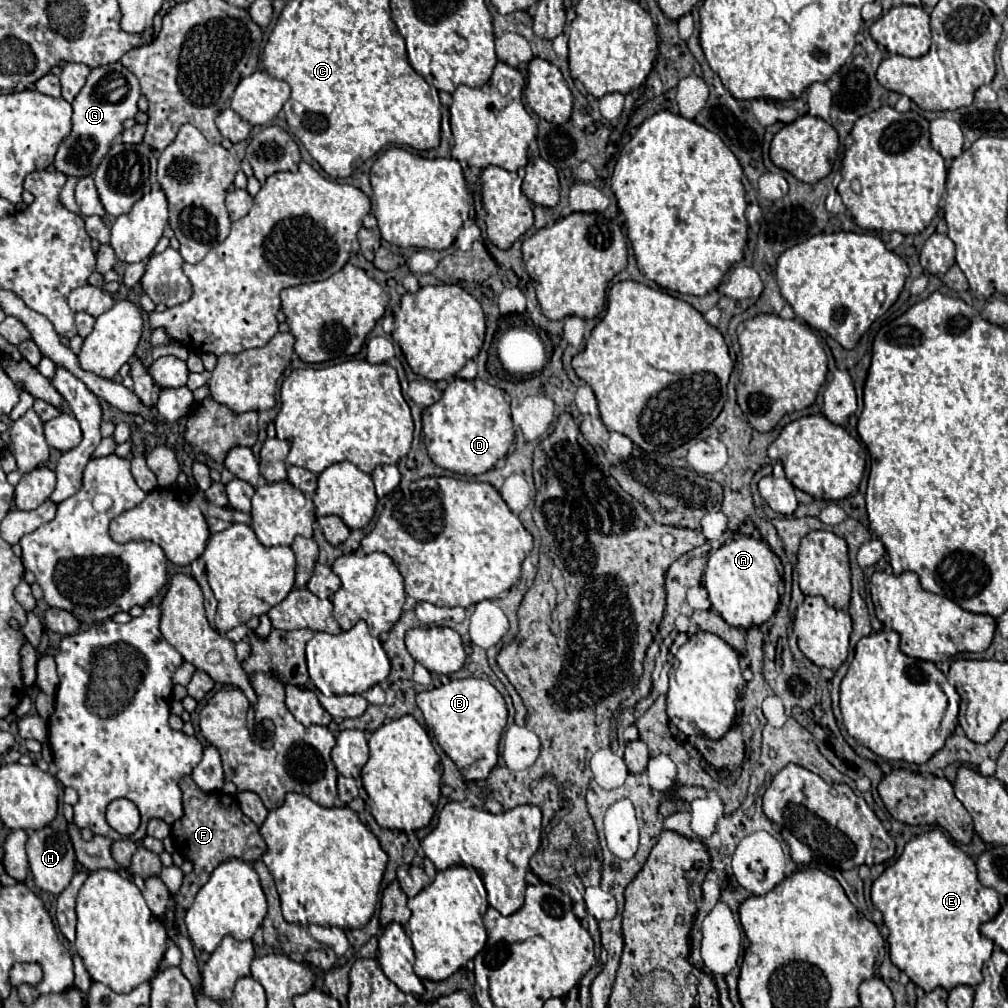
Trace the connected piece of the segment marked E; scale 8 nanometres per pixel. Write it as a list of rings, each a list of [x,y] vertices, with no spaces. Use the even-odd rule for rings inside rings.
[[[942,828],[918,834],[906,844],[900,858],[874,880],[872,904],[882,912],[890,930],[890,960],[924,992],[932,992],[936,986],[952,990],[960,984],[978,986],[982,982],[982,966],[990,958],[994,944],[980,934],[980,926],[998,914],[1000,898],[994,888],[980,884],[972,858],[954,846]]]

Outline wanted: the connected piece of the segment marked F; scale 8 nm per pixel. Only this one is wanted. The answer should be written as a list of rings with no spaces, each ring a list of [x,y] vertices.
[[[182,776],[178,784],[184,800],[184,816],[172,824],[172,840],[176,840],[178,854],[194,864],[194,870],[184,876],[184,884],[176,894],[176,902],[180,908],[188,910],[192,906],[192,900],[196,898],[196,892],[208,882],[212,870],[218,864],[230,858],[256,862],[266,852],[266,842],[260,836],[258,826],[248,816],[244,816],[234,796],[222,790],[206,794],[194,784],[192,776]]]

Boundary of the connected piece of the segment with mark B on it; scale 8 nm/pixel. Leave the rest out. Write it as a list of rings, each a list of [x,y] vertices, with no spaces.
[[[464,678],[420,692],[416,702],[424,714],[426,726],[434,732],[436,742],[452,758],[462,776],[470,782],[486,780],[490,770],[498,764],[498,742],[508,720],[502,694],[486,680]]]

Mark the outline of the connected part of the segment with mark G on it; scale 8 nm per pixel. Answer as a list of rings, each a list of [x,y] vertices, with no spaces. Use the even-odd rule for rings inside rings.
[[[120,62],[94,68],[80,90],[80,96],[72,102],[74,114],[72,114],[72,132],[62,140],[58,146],[58,152],[54,156],[54,168],[66,176],[90,176],[100,166],[100,160],[108,154],[108,148],[112,146],[114,138],[122,134],[124,122],[128,118],[134,118],[138,112],[138,100],[140,100],[140,84],[136,76],[126,70]],[[118,90],[118,100],[112,98],[112,94]]]

